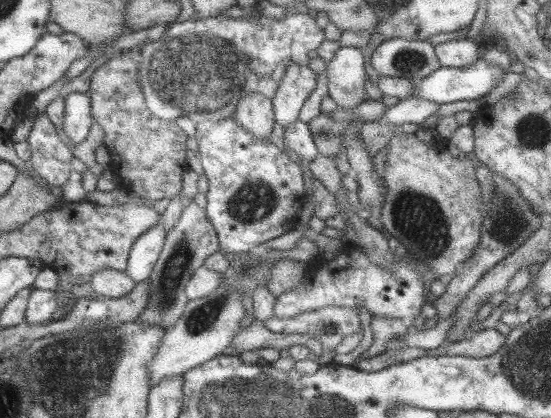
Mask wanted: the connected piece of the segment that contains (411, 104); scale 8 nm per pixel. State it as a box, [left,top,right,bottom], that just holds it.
[380,96,439,127]

